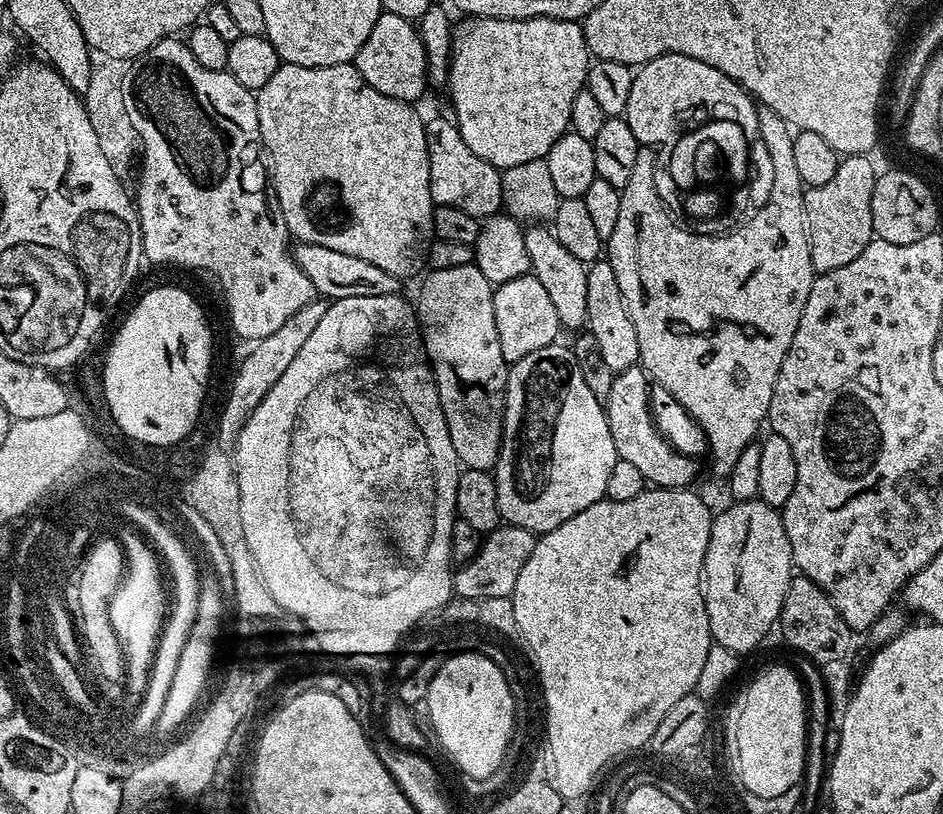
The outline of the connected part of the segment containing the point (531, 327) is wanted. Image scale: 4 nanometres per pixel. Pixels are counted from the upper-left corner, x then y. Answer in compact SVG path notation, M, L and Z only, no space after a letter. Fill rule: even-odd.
M534 275L522 278L510 278L510 282L495 285L494 322L498 326L498 342L502 346L502 358L515 362L526 358L526 354L534 354L534 350L542 350L542 346L557 343L562 329L558 322L558 314L550 303L550 294L542 287L542 282Z

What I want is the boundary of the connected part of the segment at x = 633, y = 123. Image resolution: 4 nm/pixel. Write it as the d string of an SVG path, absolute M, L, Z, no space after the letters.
M669 52L635 69L630 86L630 102L626 102L623 119L628 121L630 130L634 130L634 138L639 144L655 150L656 180L671 178L671 148L678 142L686 128L683 126L682 114L692 108L700 112L703 108L720 108L723 104L729 104L736 112L734 119L742 126L747 136L752 138L759 133L757 122L759 109L753 97L744 91L741 84L722 74L722 70L714 70L714 66L698 62L698 58L686 58L686 54Z

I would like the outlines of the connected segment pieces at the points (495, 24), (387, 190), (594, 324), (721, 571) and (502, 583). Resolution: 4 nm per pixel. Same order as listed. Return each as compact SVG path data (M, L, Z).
M465 15L461 20L464 21L452 30L452 65L446 86L452 94L454 119L466 146L501 170L545 159L550 146L569 131L574 98L586 88L590 53L583 27L577 21L556 20L553 16L503 20Z
M352 62L317 68L281 63L274 78L270 78L270 82L266 82L266 86L262 86L255 93L255 98L258 106L260 142L270 165L270 188L274 193L275 203L276 200L280 203L278 215L284 220L289 233L302 244L330 246L330 250L342 250L342 254L354 254L354 258L371 262L373 266L378 266L378 270L386 270L386 274L397 278L412 276L420 267L423 269L428 259L428 247L432 245L434 239L432 230L434 205L430 198L430 154L426 150L425 117L420 117L412 109L415 107L409 101L390 98L374 90L370 82L360 77L359 70Z
M601 258L593 260L587 265L587 269L586 314L588 323L586 328L597 343L598 354L612 373L635 368L640 364L638 333L634 331L634 322L630 322L630 314L622 298L622 289L618 287L620 280L614 275L614 266L610 266L608 259Z
M759 498L738 500L729 505L725 512L717 511L712 522L710 542L706 546L702 587L713 641L719 647L743 654L754 651L767 638L768 631L777 627L786 590L794 575L794 565L790 542L786 538L784 523L777 509Z
M505 523L487 533L473 559L461 565L453 575L453 591L457 597L490 599L511 597L518 575L522 572L527 558L533 552L537 537L524 527Z

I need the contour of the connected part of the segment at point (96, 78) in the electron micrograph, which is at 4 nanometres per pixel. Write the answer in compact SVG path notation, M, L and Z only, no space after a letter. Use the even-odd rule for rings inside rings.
M90 49L89 60L91 68L95 73L90 76L88 90L82 99L87 117L97 135L98 146L101 147L102 154L106 157L114 174L118 174L121 179L127 179L134 162L139 161L142 150L141 138L138 130L134 127L134 122L130 121L130 114L126 111L126 104L122 99L121 82L125 78L126 71L129 70L131 61L120 58L112 58L101 51Z

